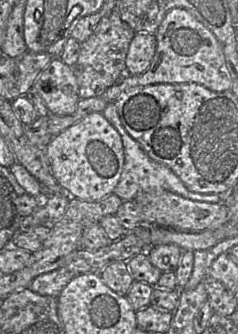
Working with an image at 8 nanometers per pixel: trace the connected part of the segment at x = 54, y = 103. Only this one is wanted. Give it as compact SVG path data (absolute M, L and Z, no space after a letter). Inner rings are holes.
M59 58L52 59L32 87L51 115L66 116L76 111L80 100L77 79L72 67Z

